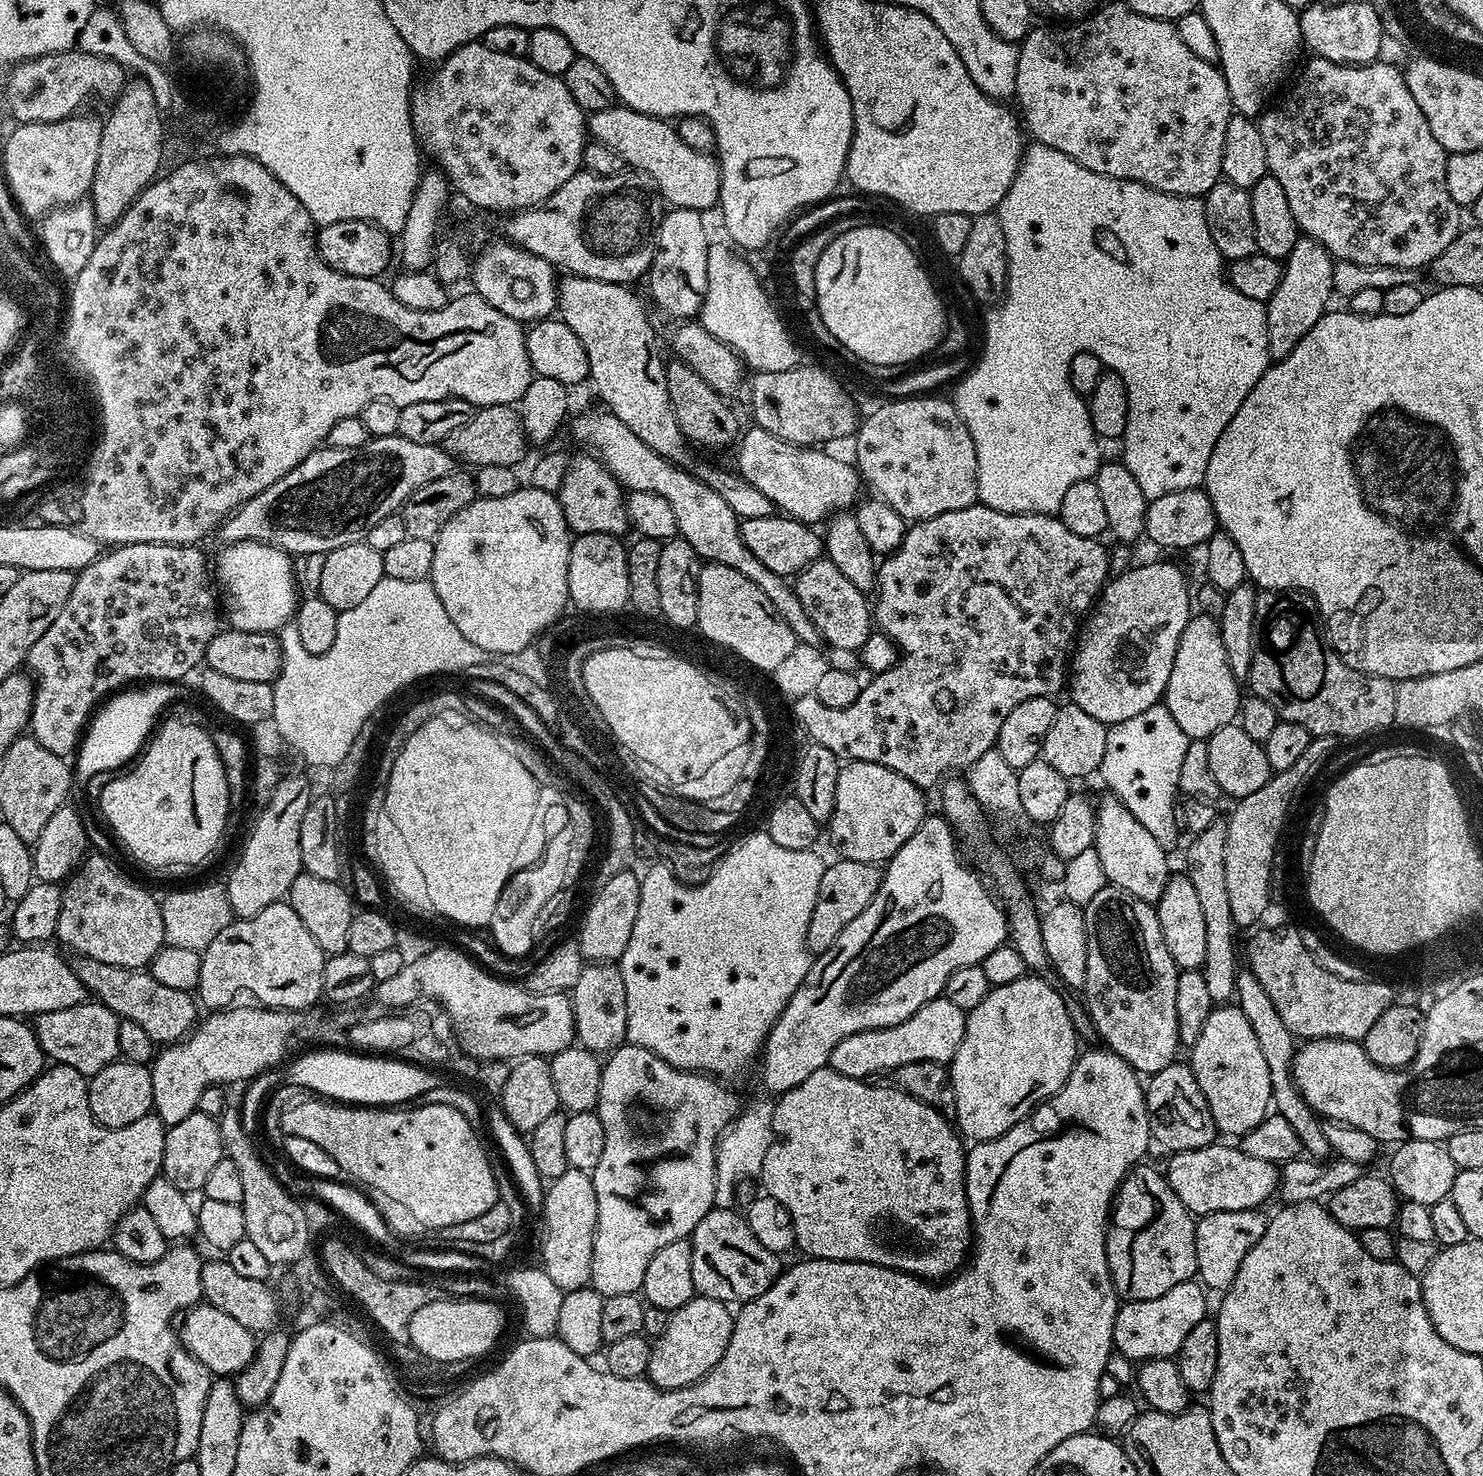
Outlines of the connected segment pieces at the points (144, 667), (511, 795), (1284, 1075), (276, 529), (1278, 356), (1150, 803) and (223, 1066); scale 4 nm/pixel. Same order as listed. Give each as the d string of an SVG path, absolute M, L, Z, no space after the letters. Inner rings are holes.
M154 542L121 544L105 551L97 560L90 562L90 566L86 566L78 573L74 590L70 590L70 598L66 598L66 606L62 606L62 614L58 614L58 618L54 618L54 622L50 622L46 634L42 634L42 638L38 638L38 642L34 642L34 646L30 646L30 654L26 661L27 671L34 681L30 734L42 746L46 746L46 750L65 758L71 757L79 748L85 729L94 713L110 696L129 686L139 685L141 682L180 682L185 679L183 676L187 672L194 671L193 673L195 673L201 667L210 642L222 628L222 623L220 624L222 608L218 603L217 589L214 587L210 560L204 557L202 549L203 547L194 544L155 544Z
M428 724L428 728L420 726L418 730L414 731L408 738L406 738L405 744L401 750L404 751L404 756L398 756L397 761L393 764L393 769L390 770L390 776L386 785L386 791L383 793L383 800L387 804L392 804L392 816L396 816L396 824L400 824L400 832L404 832L404 836L408 836L408 844L412 844L412 856L416 856L416 860L420 860L420 868L424 868L424 880L428 880L428 892L432 892L432 900L436 900L436 908L444 908L445 921L450 922L453 920L456 924L465 924L468 928L480 928L483 926L491 925L492 915L494 914L494 906L498 902L498 898L502 894L502 890L506 886L506 882L512 879L514 869L517 867L518 861L516 859L520 856L520 851L524 848L524 839L528 836L528 831L532 828L532 823L535 822L536 816L538 816L538 809L532 804L532 800L536 800L537 794L542 791L541 785L536 784L536 780L532 777L531 767L526 764L515 764L515 762L507 760L506 754L500 752L495 745L492 745L488 740L488 730L475 730L469 729L465 726L464 732L452 732L452 728L444 728L444 724Z
M1247 970L1237 971L1235 1003L1246 1014L1250 1026L1254 1029L1254 1038L1258 1038L1258 1047L1266 1058L1266 1066L1270 1070L1270 1086L1272 1087L1272 1104L1275 1115L1286 1118L1290 1126L1300 1139L1300 1147L1309 1157L1324 1158L1329 1155L1328 1139L1324 1133L1321 1119L1312 1111L1312 1108L1300 1096L1296 1088L1296 1081L1292 1078L1292 1059L1296 1056L1298 1047L1290 1030L1286 1030L1286 1022L1282 1022L1278 1010L1274 1010L1274 1002L1270 1002L1270 994L1262 990L1262 982L1254 978L1254 974Z
M399 434L370 438L362 446L354 446L354 450L321 446L302 462L298 462L298 466L294 466L290 474L278 478L274 486L266 486L262 494L250 498L250 502L246 502L238 511L233 512L220 525L218 536L229 544L243 540L262 542L281 548L284 552L295 554L297 557L338 550L338 546L361 543L367 537L368 530L378 522L382 522L382 518L399 513L410 498L410 494L414 494L414 490L452 471L454 471L452 455L440 444L410 442L410 438L402 438Z
M1301 238L1283 261L1284 273L1278 290L1266 302L1266 338L1268 355L1273 361L1284 360L1314 330L1314 326L1329 311L1328 299L1334 296L1334 258L1316 240Z
M1161 702L1150 706L1150 710L1142 710L1135 718L1126 718L1126 722L1108 728L1106 754L1102 754L1098 773L1099 779L1104 779L1107 791L1117 796L1122 806L1126 806L1154 838L1168 846L1178 835L1173 813L1180 792L1179 770L1188 744L1188 736L1182 734L1178 722L1174 722L1174 714L1170 714Z
M233 1006L223 1010L213 1011L208 1017L201 1019L197 1027L193 1028L183 1040L161 1047L157 1051L151 1065L152 1074L152 1106L155 1115L161 1122L171 1126L182 1122L192 1112L197 1111L202 1098L202 1090L213 1086L229 1086L239 1080L249 1082L262 1075L269 1069L275 1069L288 1048L288 1039L295 1037L298 1027L298 1016L295 1012L285 1012L283 1008L265 1008L251 1006L240 1008Z

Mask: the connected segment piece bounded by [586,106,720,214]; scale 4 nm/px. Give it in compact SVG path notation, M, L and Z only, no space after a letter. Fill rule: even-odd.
M613 106L611 108L607 108L606 110L602 110L601 112L591 113L587 117L586 120L586 128L590 133L591 139L593 140L601 140L606 146L610 146L610 150L614 150L614 154L618 154L624 159L625 165L629 169L635 170L637 173L645 172L646 175L649 176L650 179L656 183L655 191L658 193L660 191L660 196L662 199L668 203L668 206L672 208L689 208L690 210L694 210L695 212L704 214L707 213L707 208L715 209L717 205L720 203L720 161L717 159L715 155L705 154L703 152L699 152L698 150L690 150L690 146L686 146L686 142L682 142L682 138L676 132L675 127L667 119L661 118L659 116L651 116L650 114L646 114L645 112L636 112L634 109L627 106Z

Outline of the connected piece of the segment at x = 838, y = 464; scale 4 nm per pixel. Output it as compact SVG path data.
M749 426L743 429L734 451L734 468L738 475L750 482L750 486L762 490L762 494L766 494L766 498L770 498L772 505L783 515L809 526L819 525L819 520L827 521L833 514L851 509L861 495L862 477L859 471L849 461L848 465L846 461L824 452L828 450L791 444L770 434L770 430Z

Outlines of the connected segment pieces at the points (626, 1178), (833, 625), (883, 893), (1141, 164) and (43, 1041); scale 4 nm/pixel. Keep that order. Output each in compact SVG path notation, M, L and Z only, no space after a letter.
M627 1042L615 1048L607 1057L602 1067L602 1086L598 1086L598 1103L595 1106L595 1113L600 1117L602 1126L606 1130L606 1147L602 1149L602 1159L598 1166L590 1174L594 1182L594 1194L598 1198L598 1222L594 1234L594 1258L592 1259L591 1287L595 1288L601 1296L613 1296L614 1294L639 1293L644 1287L646 1278L646 1266L650 1266L650 1258L662 1250L662 1246L670 1246L670 1242L688 1240L692 1231L706 1218L706 1214L716 1203L714 1190L716 1189L716 1141L719 1140L725 1128L736 1119L741 1111L742 1103L727 1088L727 1083L721 1082L717 1077L703 1072L688 1072L684 1068L670 1066L658 1054L654 1054L648 1048Z
M821 558L806 566L795 577L794 587L798 600L802 602L802 608L806 610L806 614L810 614L821 641L825 640L830 647L837 648L840 652L859 653L863 649L864 643L868 641L868 635L874 630L872 612L868 609L869 597L860 592L858 586L854 586L854 582L850 582L850 578L846 578L846 574L842 574L842 570L838 570L838 566L834 566L832 560Z
M932 814L925 818L922 826L918 826L918 830L914 830L914 834L910 834L910 838L906 838L903 846L893 854L891 860L887 861L886 867L883 869L884 877L878 886L878 894L874 894L870 906L866 906L866 910L862 910L862 914L858 914L858 918L854 918L854 922L850 922L850 926L846 926L846 930L842 930L842 934L838 934L834 946L830 946L830 950L819 953L813 959L812 969L806 974L802 986L798 986L798 990L794 990L790 1002L784 1007L782 1014L774 1022L770 1034L764 1040L758 1065L760 1064L760 1080L770 1091L776 1092L775 1094L788 1092L794 1086L798 1086L798 1082L806 1082L806 1078L810 1078L810 1074L814 1074L814 1070L827 1068L830 1054L834 1054L834 1046L838 1046L838 1042L842 1042L842 1038L850 1038L850 1034L858 1034L862 1030L885 1028L894 1026L898 1022L906 1022L906 1018L910 1018L910 1014L914 1014L914 1010L921 1008L927 1000L932 1000L935 996L943 993L946 982L950 978L950 974L954 974L954 970L958 970L962 966L974 966L982 963L986 954L998 950L1006 943L1009 939L1008 918L1004 914L1003 907L989 889L989 893L984 889L983 882L960 861L960 852L956 849L956 844L958 845L958 837L953 825L945 820L943 815Z
M1123 2L1107 4L1097 8L1084 19L1069 23L1067 26L1056 26L1060 28L1033 27L1032 31L1024 37L1019 45L1020 56L1016 59L1018 74L1016 75L1014 97L1015 103L1020 103L1018 112L1022 117L1023 127L1035 143L1045 144L1054 150L1062 150L1062 154L1074 158L1074 162L1086 166L1086 170L1091 172L1106 174L1115 180L1133 180L1171 196L1199 196L1202 198L1222 179L1222 146L1226 142L1226 126L1234 115L1232 99L1224 81L1224 73L1216 64L1206 62L1202 58L1198 58L1198 54L1190 51L1190 46L1186 46L1186 42L1182 42L1173 21L1146 18L1146 14L1138 14L1134 10L1130 10L1130 6L1126 6Z
M85 1002L66 1010L50 1010L34 1017L36 1037L49 1061L74 1066L78 1074L91 1078L120 1056L118 1026L121 1019L99 1002Z

